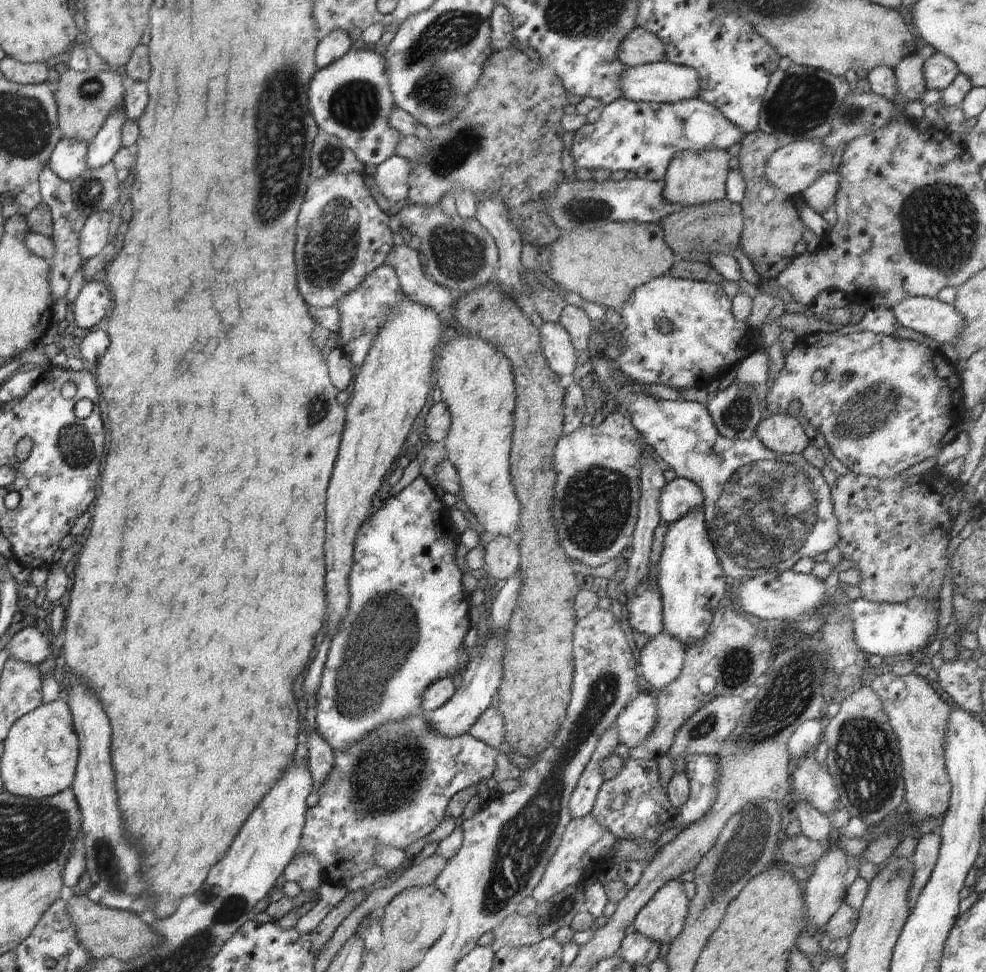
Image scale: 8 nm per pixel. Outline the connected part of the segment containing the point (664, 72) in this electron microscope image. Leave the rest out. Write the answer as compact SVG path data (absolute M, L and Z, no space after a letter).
M660 61L644 66L628 67L620 78L622 97L632 101L645 103L675 103L681 100L698 98L700 94L700 78L693 68L677 65L668 61Z

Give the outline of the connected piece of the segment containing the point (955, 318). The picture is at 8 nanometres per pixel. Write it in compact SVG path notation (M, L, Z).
M910 297L892 306L898 322L925 334L938 344L954 346L964 328L962 314L952 304L938 299Z

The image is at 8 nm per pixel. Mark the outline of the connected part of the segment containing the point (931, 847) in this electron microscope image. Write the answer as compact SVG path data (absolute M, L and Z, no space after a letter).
M935 830L926 833L919 839L919 842L913 853L914 872L912 872L912 886L908 890L908 906L914 908L918 896L928 879L933 868L936 866L942 839L940 833Z

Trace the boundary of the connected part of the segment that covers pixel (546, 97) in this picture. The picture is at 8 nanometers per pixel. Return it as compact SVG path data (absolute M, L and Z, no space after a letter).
M514 47L494 51L482 66L482 76L476 88L468 94L468 106L448 124L430 129L430 138L424 140L426 152L420 156L420 160L411 162L408 199L422 206L438 205L442 196L458 190L458 186L460 190L472 192L476 201L486 198L486 194L498 194L508 208L510 222L521 234L521 240L536 248L554 244L562 233L546 214L544 204L554 194L556 184L565 178L560 159L563 143L558 130L562 109L569 103L568 92L552 68L539 60L531 60L522 51L523 48Z

